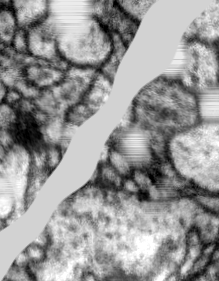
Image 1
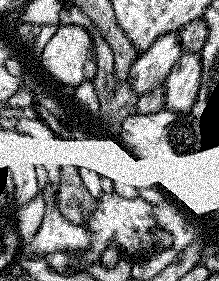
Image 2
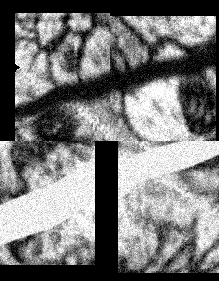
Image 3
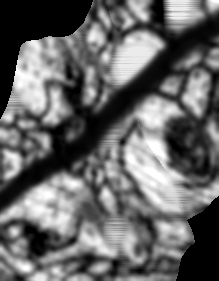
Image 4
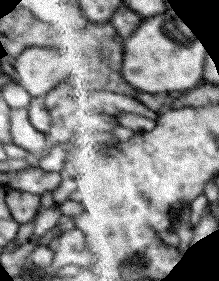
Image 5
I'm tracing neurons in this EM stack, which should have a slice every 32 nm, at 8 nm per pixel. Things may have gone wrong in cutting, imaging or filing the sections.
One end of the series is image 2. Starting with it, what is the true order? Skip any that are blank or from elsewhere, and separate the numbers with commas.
2, 4, 3, 1, 5

